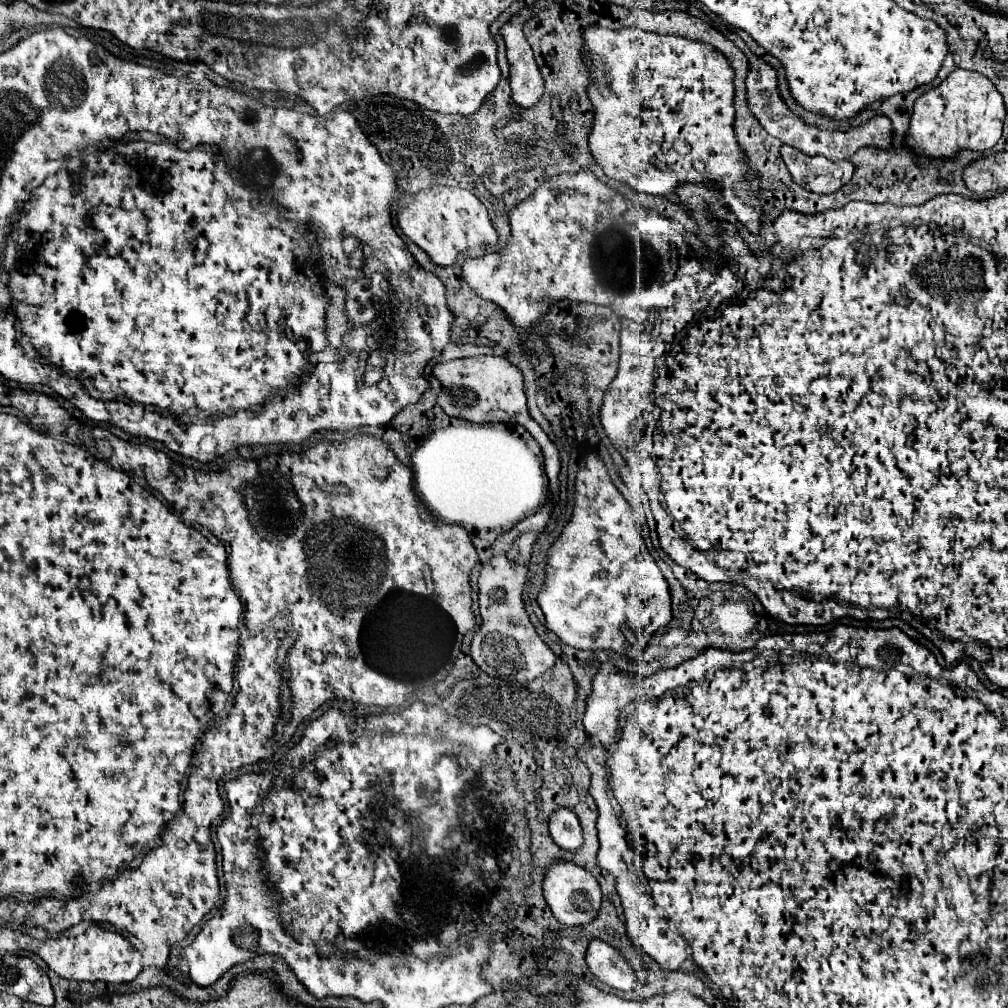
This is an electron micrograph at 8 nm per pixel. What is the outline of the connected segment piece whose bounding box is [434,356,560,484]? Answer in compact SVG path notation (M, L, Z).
M474 356L462 360L440 362L434 366L434 376L442 382L442 394L438 396L438 406L452 418L462 418L474 424L520 424L524 426L534 440L540 444L544 454L544 470L550 484L558 484L560 458L552 440L542 432L542 428L530 418L526 408L526 396L522 390L522 372L500 356Z

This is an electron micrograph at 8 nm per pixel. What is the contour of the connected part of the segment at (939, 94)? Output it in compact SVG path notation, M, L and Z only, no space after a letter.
M954 70L938 88L922 94L914 104L906 144L920 158L950 158L956 150L990 150L998 144L1004 128L1006 108L1000 92L992 82L974 70Z

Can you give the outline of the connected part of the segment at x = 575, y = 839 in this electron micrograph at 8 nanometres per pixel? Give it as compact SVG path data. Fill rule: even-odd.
M558 808L552 814L550 836L560 848L564 848L568 852L576 852L584 844L584 836L582 836L582 828L578 824L578 818L568 808Z

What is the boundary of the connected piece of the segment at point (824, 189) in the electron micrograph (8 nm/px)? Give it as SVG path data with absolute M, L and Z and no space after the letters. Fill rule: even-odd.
M786 144L780 148L780 154L792 174L792 180L810 192L832 194L842 188L854 174L854 164L850 160L832 162L824 156L812 158Z

